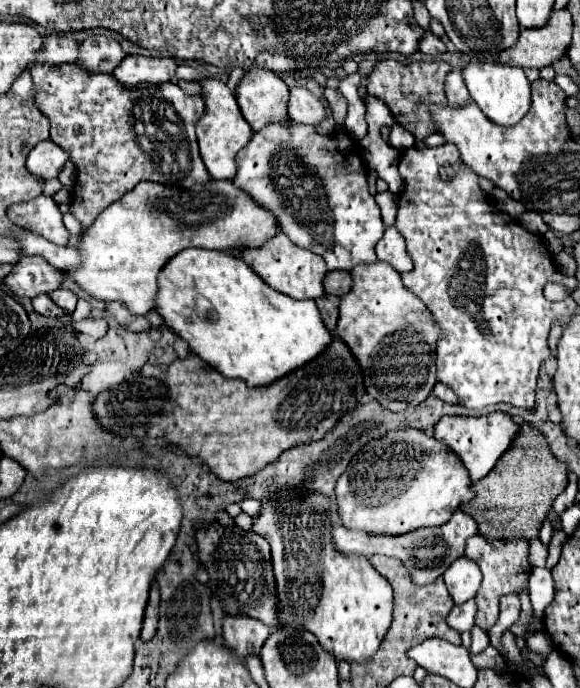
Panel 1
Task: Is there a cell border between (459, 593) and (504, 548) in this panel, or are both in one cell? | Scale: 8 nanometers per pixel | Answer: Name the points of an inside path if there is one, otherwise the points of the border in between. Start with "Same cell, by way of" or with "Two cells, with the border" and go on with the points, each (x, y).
Two cells, with the border (464, 556), (468, 557), (471, 561), (475, 561), (475, 563), (479, 565), (482, 571), (482, 583), (474, 599)

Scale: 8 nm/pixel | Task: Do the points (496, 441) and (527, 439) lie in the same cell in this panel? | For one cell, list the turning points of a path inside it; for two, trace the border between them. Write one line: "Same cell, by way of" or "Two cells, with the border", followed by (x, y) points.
Two cells, with the border (472, 483), (480, 481), (491, 472), (491, 469), (495, 468), (497, 461), (506, 453), (506, 450), (512, 447), (513, 441), (519, 435), (521, 423)

